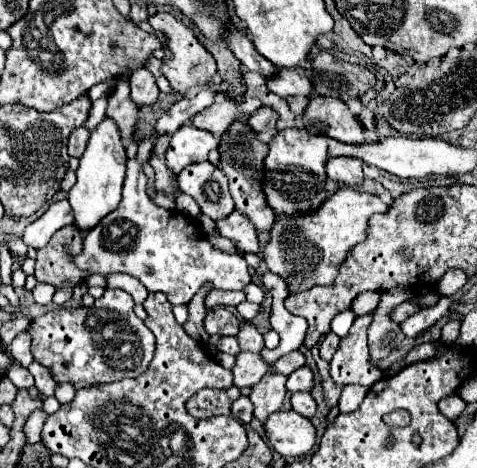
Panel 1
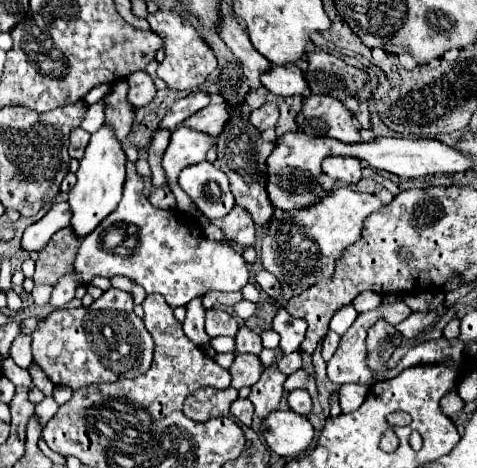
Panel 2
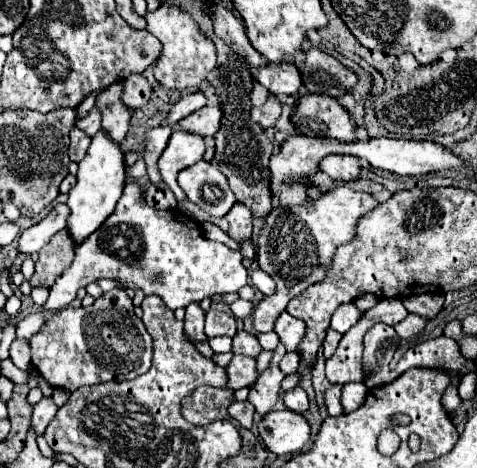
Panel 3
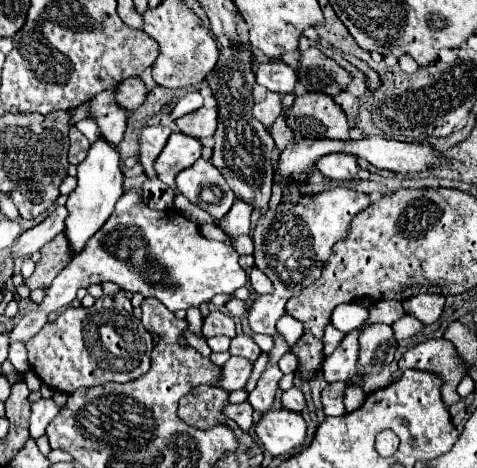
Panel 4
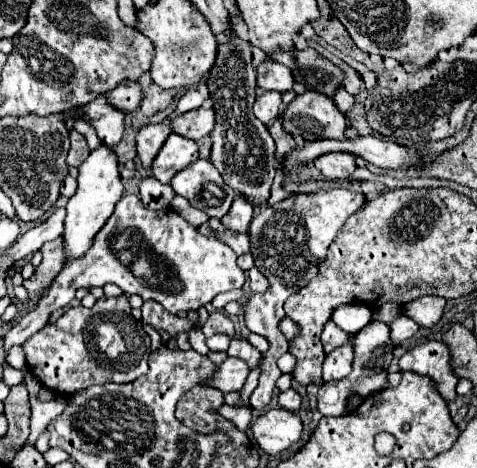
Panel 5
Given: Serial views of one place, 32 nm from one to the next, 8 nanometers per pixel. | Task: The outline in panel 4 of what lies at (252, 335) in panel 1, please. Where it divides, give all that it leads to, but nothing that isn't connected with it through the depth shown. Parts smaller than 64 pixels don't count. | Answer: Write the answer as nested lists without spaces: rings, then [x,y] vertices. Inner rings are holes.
[[[242,332],[232,340],[228,352],[230,352],[232,356],[242,356],[242,358],[246,358],[246,360],[250,360],[252,364],[254,364],[256,358],[260,356],[260,348],[256,348],[256,344],[252,344],[252,338],[250,338],[250,336],[244,336]]]

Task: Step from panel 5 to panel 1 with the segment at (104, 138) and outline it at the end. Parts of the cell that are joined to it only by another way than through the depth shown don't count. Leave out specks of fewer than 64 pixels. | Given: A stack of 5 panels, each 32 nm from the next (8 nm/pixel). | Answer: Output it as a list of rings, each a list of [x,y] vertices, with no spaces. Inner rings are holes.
[[[118,81],[108,98],[106,116],[116,122],[122,140],[130,140],[134,132],[134,124],[138,120],[138,106],[130,99],[129,82]]]

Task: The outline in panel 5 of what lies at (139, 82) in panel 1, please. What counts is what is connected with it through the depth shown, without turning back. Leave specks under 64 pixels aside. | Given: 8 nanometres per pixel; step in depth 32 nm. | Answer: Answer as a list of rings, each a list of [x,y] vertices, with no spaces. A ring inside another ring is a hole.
[[[118,84],[114,90],[108,90],[106,100],[112,108],[128,112],[134,110],[142,100],[142,90],[138,84]]]

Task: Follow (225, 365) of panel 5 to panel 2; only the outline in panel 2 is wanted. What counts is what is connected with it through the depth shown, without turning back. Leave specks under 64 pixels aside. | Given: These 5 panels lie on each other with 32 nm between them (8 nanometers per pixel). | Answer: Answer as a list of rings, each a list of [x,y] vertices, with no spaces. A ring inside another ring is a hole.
[[[236,354],[232,366],[230,366],[230,376],[232,382],[230,386],[240,390],[242,386],[254,386],[260,374],[264,372],[258,356],[248,356],[248,354]]]

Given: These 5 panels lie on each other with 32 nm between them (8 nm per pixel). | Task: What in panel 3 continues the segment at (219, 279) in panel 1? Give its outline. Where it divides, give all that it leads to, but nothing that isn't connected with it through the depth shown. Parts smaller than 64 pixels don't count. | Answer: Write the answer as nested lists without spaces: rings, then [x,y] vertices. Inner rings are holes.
[[[128,184],[124,188],[122,198],[116,204],[116,210],[104,222],[104,228],[98,228],[78,250],[74,262],[68,270],[64,270],[56,282],[50,286],[48,300],[44,302],[44,310],[60,310],[66,308],[74,298],[78,288],[86,288],[88,284],[108,278],[122,282],[126,288],[142,290],[146,296],[156,294],[164,300],[170,310],[186,308],[190,302],[202,302],[204,298],[212,298],[214,294],[228,294],[238,292],[248,278],[246,268],[242,266],[242,254],[232,250],[220,242],[212,242],[202,234],[201,226],[179,211],[179,218],[175,211],[156,210],[144,202],[142,188],[138,184]]]

